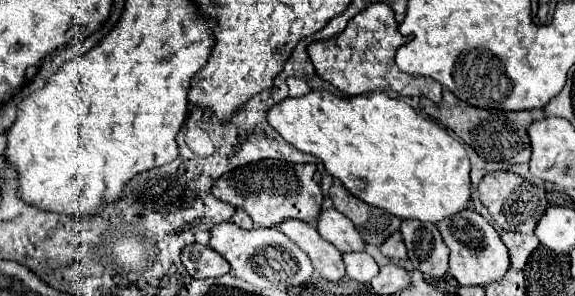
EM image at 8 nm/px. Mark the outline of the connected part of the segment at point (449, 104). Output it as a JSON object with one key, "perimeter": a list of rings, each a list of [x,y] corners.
{"perimeter":[[[447,89],[443,91],[441,103],[433,103],[429,99],[421,99],[421,111],[431,119],[437,119],[441,125],[451,129],[457,137],[469,143],[471,149],[485,161],[503,161],[503,163],[529,163],[531,143],[527,135],[527,127],[533,123],[529,111],[501,111],[501,109],[475,109],[463,101],[459,101]]]}

